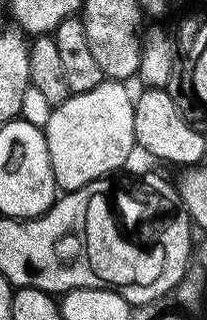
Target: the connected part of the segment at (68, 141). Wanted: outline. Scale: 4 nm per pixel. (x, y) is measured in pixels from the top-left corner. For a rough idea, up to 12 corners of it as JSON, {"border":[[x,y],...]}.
{"border":[[107,82],[44,129],[63,193],[136,152],[135,97]]}

